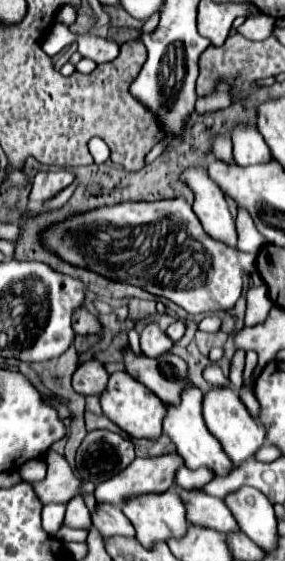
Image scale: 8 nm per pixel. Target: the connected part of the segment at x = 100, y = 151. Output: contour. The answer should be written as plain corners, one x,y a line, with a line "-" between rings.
92,138
88,142
88,150
90,150
90,154
92,154
92,158
94,158
96,164
106,162
110,158
110,148
108,148
108,144
102,138

